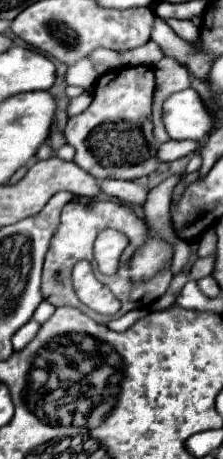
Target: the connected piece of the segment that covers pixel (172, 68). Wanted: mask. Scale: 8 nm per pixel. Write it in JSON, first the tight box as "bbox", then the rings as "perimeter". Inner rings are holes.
{"bbox":[153,57,189,143],"perimeter":[[[164,57],[155,66],[156,90],[153,100],[153,137],[157,143],[163,143],[169,139],[169,135],[163,131],[162,105],[165,99],[172,93],[189,88],[189,72],[173,58]]]}

